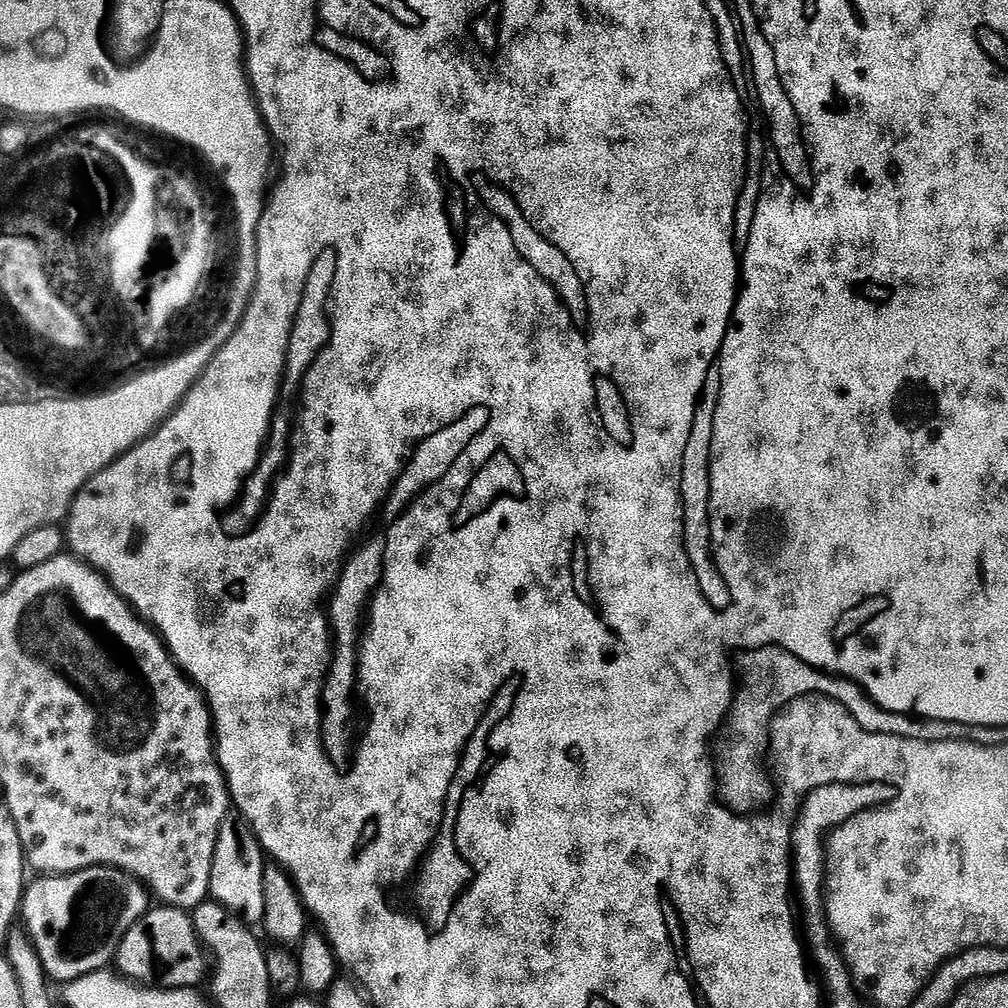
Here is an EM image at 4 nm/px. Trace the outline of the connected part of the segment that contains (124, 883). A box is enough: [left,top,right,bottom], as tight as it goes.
[22,868,150,985]

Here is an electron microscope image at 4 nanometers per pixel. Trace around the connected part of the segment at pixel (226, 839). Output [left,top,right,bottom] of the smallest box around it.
[210,814,266,925]

